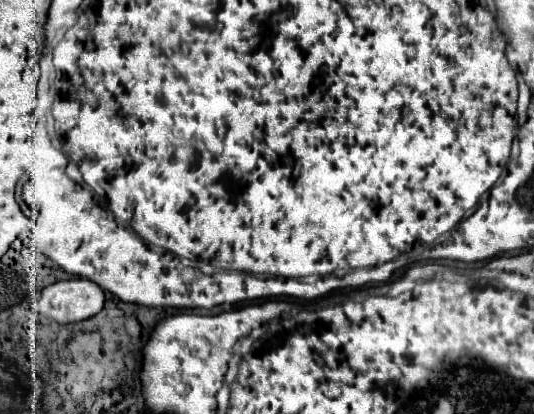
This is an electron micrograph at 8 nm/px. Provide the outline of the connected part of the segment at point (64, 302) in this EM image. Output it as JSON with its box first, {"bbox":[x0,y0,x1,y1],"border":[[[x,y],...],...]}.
{"bbox":[37,278,103,324],"border":[[[71,278],[43,288],[37,300],[37,314],[59,324],[81,322],[103,308],[103,290],[87,278]]]}

